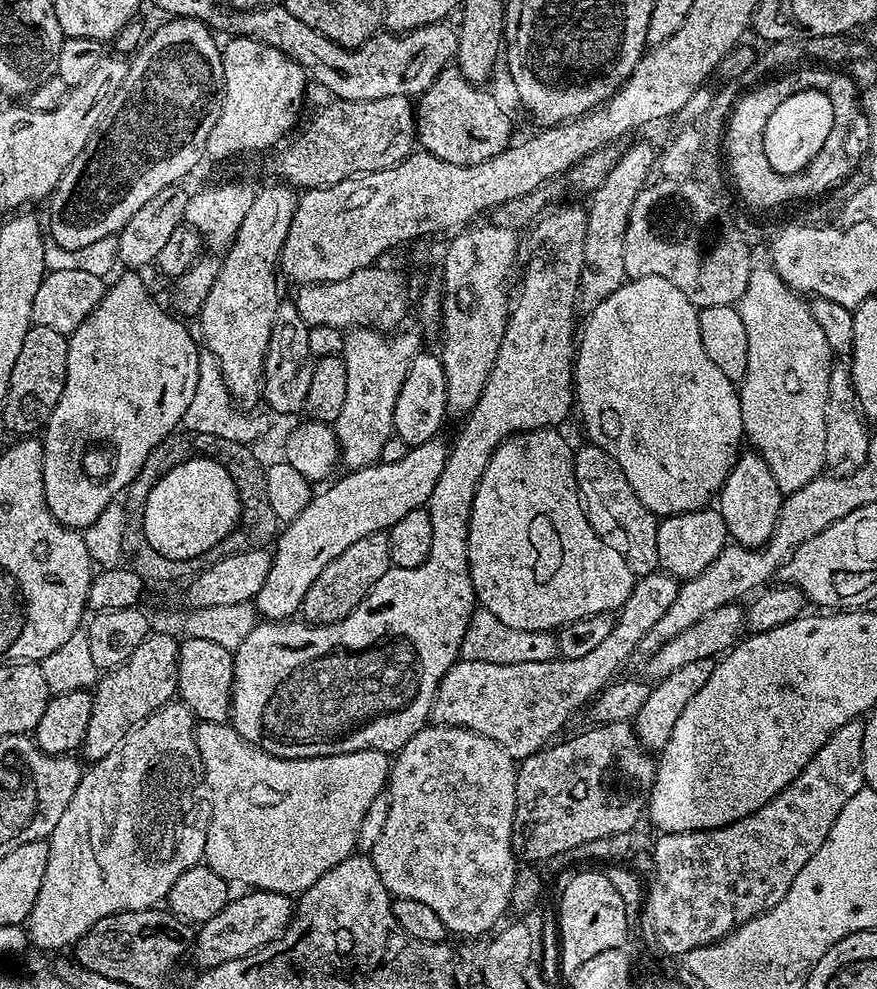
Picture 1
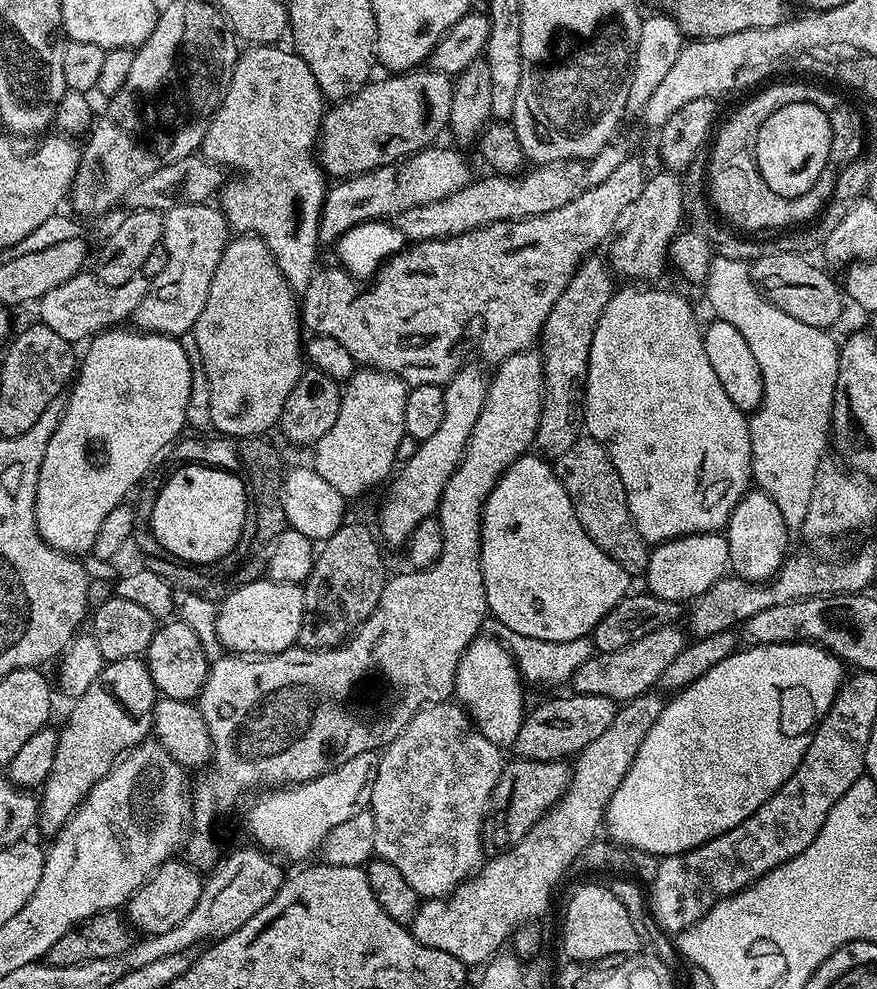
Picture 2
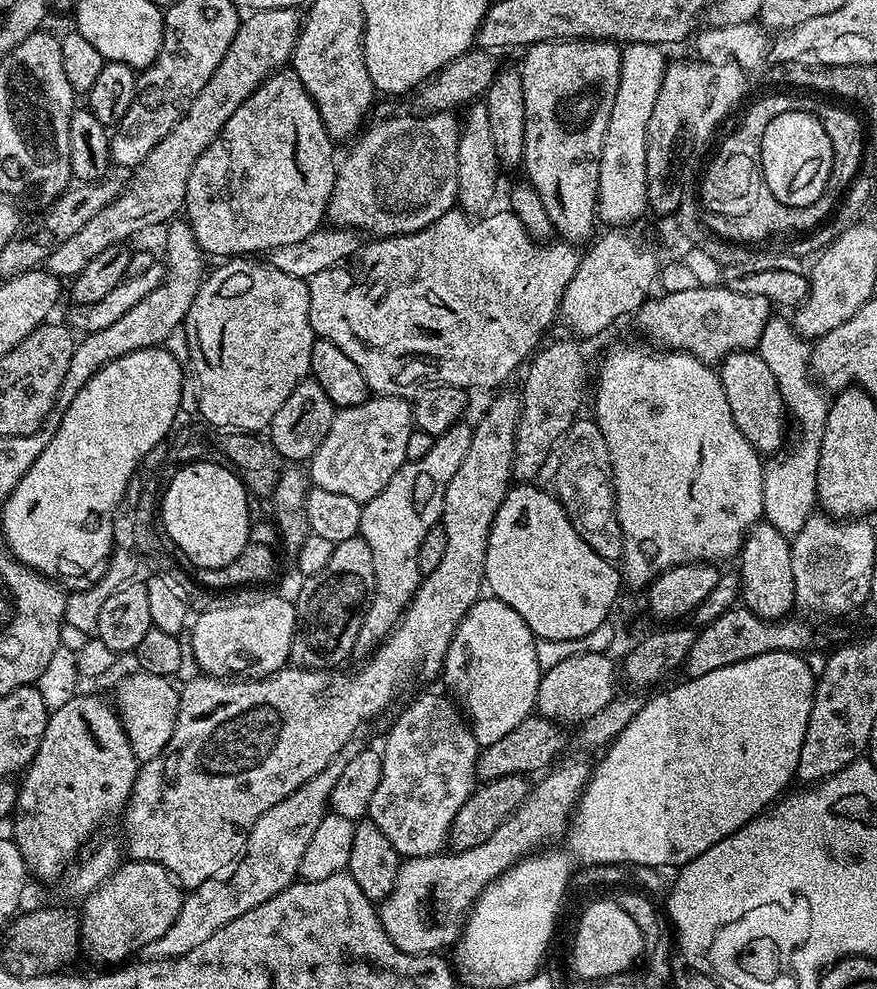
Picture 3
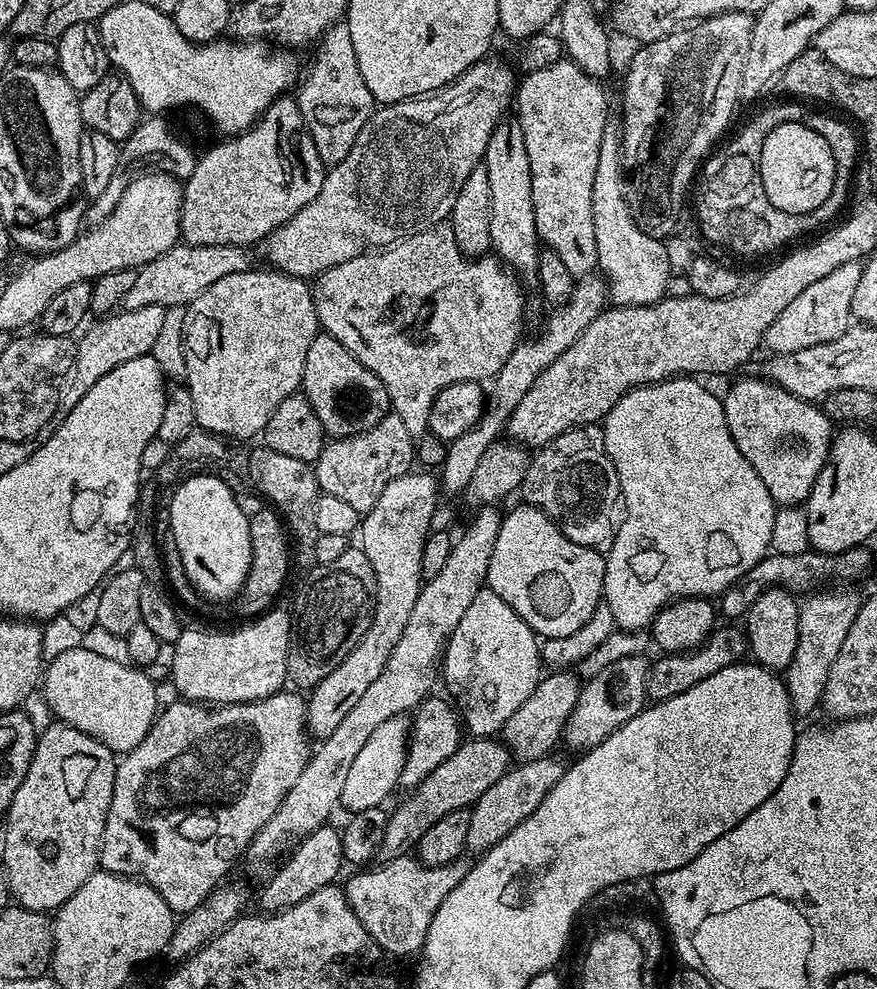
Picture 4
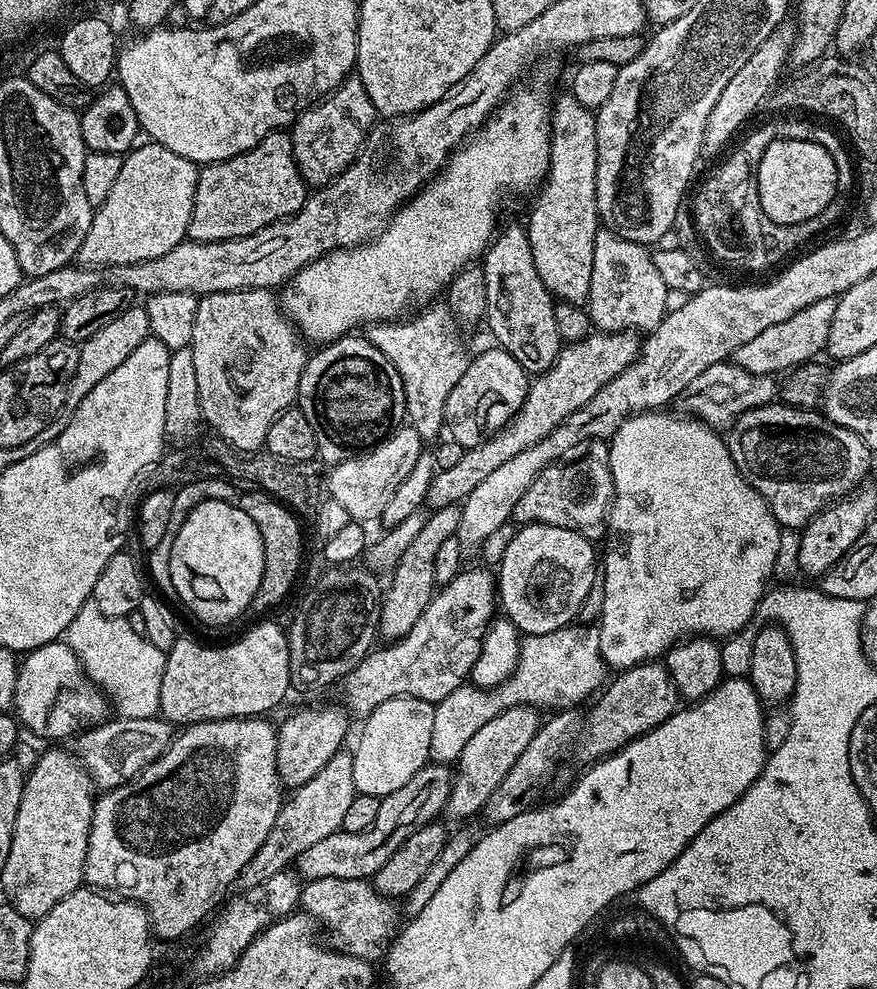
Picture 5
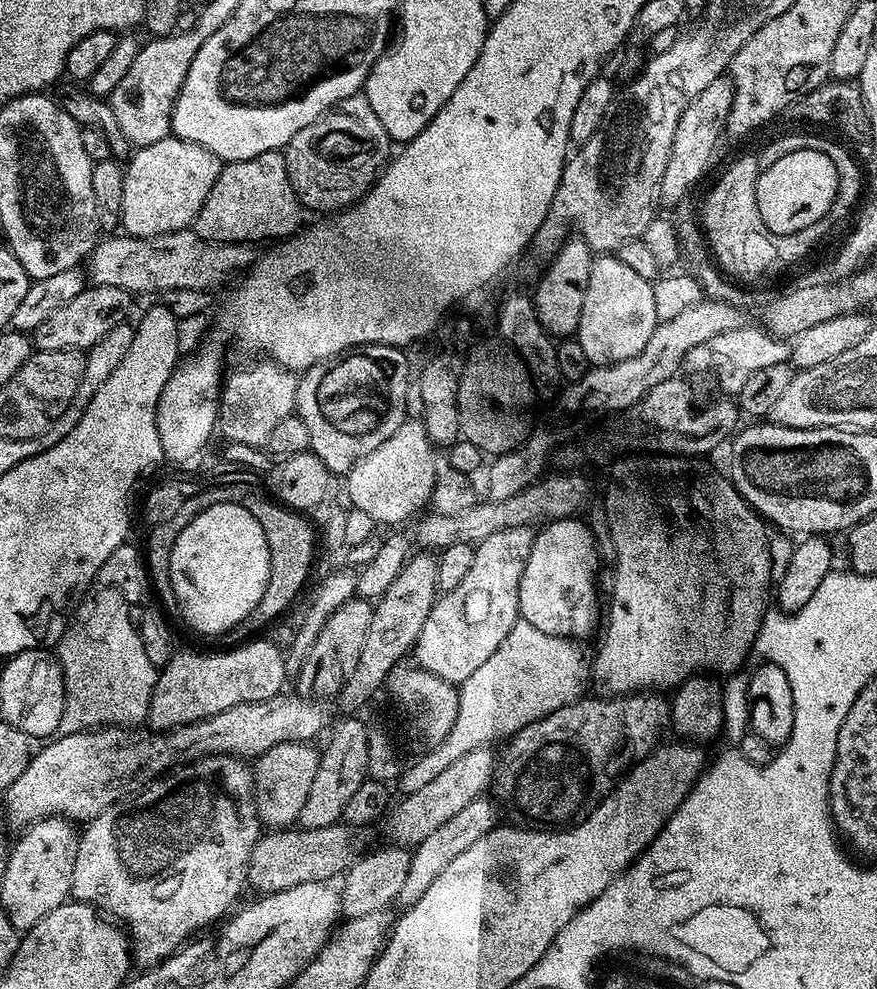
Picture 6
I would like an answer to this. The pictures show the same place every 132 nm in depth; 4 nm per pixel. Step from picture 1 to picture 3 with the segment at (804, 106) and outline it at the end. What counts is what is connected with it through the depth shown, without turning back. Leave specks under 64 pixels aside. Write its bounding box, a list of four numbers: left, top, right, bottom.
[760,112,831,207]

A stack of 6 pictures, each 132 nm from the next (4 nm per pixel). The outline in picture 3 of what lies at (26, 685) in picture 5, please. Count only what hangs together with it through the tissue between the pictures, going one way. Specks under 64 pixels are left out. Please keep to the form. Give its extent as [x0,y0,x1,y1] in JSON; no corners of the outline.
[114,670,180,761]

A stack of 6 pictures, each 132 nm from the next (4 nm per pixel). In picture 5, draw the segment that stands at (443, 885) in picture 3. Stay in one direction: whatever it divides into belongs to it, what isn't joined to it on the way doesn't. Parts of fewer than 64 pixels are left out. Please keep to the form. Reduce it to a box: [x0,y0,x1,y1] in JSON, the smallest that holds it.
[299,878,402,962]

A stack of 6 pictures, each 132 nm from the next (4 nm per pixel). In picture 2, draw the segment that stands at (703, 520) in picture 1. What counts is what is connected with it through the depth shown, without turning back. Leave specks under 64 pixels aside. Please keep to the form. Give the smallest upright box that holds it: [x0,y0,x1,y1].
[642,532,730,605]

